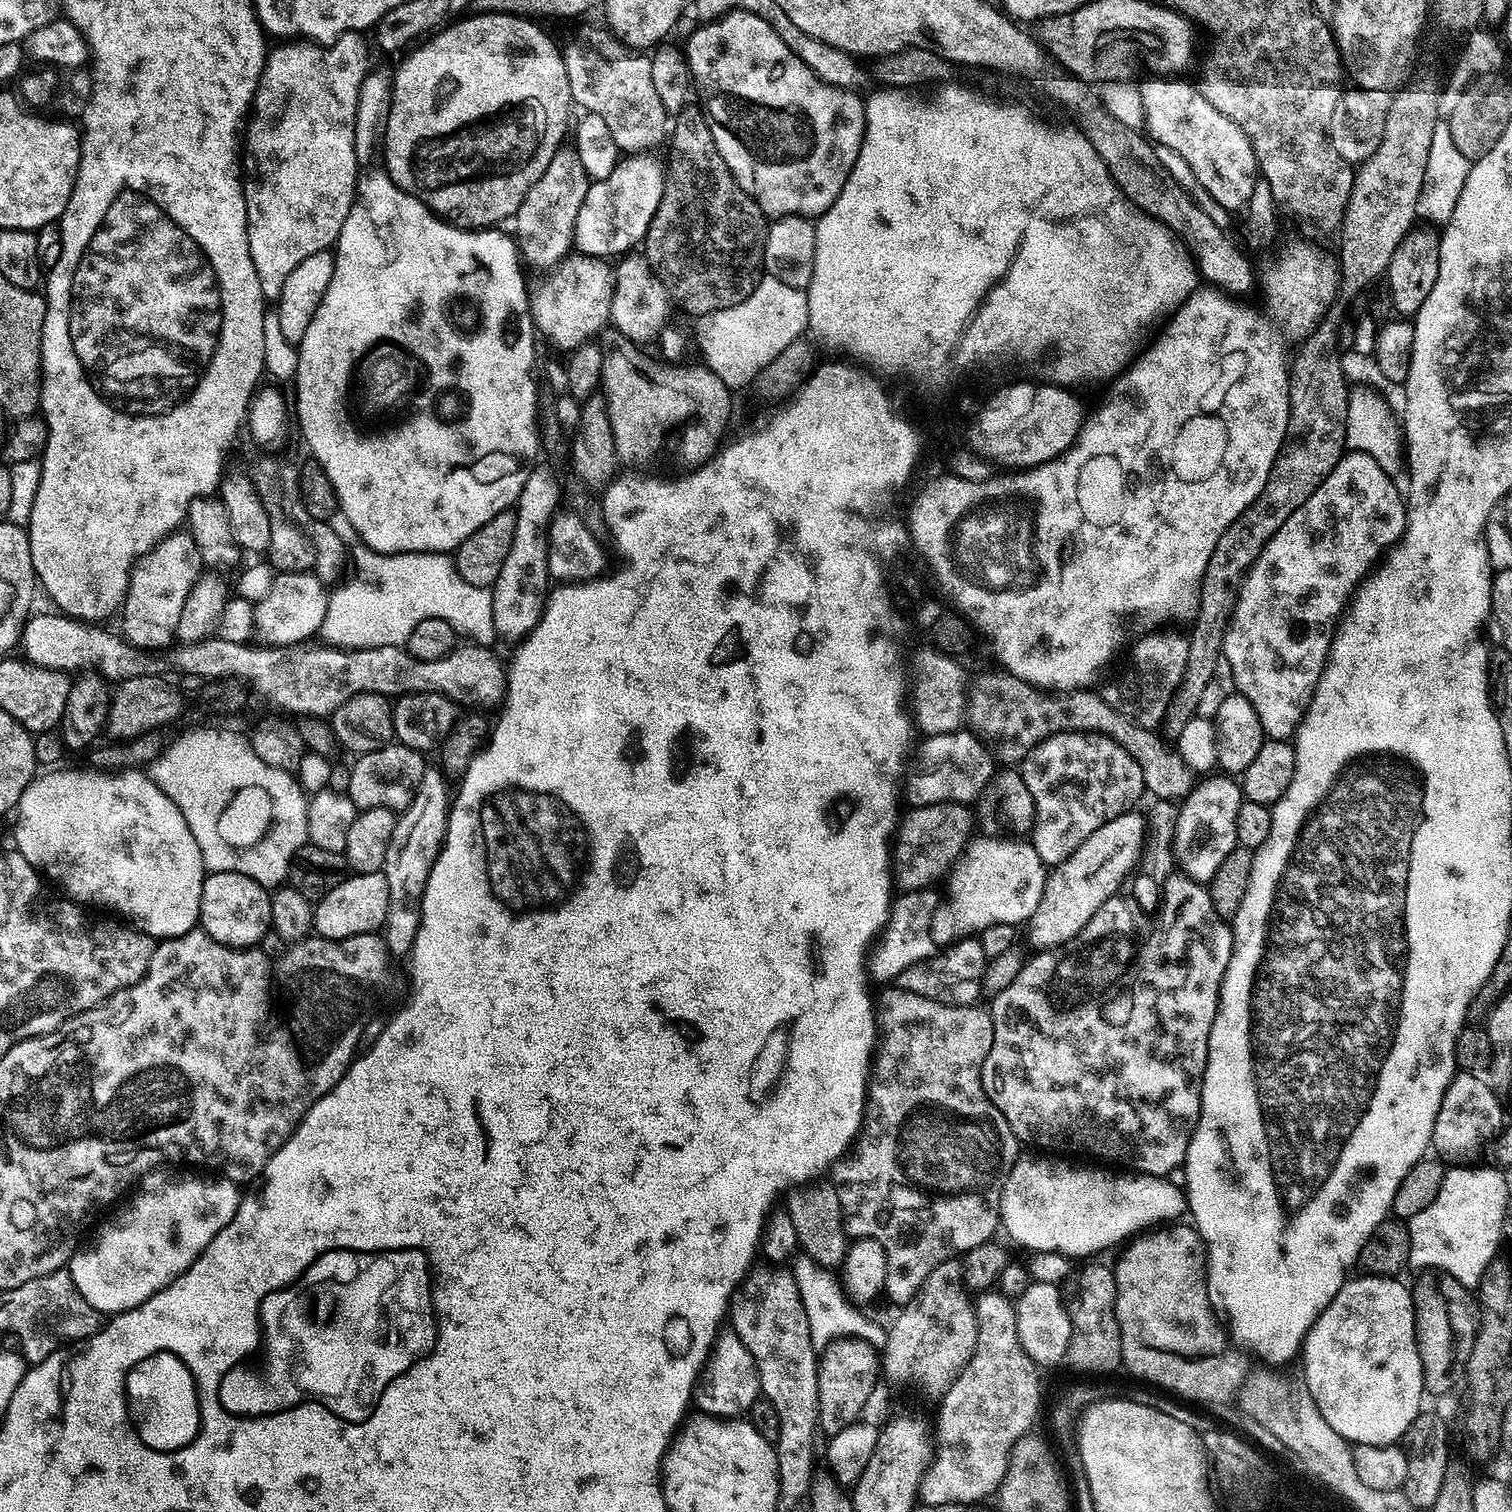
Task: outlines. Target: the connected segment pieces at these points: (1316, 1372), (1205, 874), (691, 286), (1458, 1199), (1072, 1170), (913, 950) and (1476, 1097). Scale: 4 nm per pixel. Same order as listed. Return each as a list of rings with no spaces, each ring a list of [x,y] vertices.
[[[1360,1274],[1357,1280],[1349,1278],[1345,1280],[1342,1290],[1338,1290],[1338,1294],[1334,1294],[1334,1302],[1330,1302],[1330,1306],[1326,1306],[1326,1310],[1322,1310],[1322,1314],[1316,1319],[1314,1326],[1304,1335],[1302,1341],[1302,1355],[1304,1354],[1302,1379],[1304,1384],[1310,1390],[1310,1398],[1314,1398],[1314,1406],[1318,1406],[1318,1410],[1322,1410],[1322,1418],[1326,1418],[1326,1422],[1330,1422],[1331,1428],[1337,1434],[1342,1434],[1342,1438],[1348,1441],[1349,1445],[1386,1446],[1403,1441],[1406,1430],[1416,1421],[1416,1417],[1422,1411],[1420,1403],[1426,1400],[1426,1393],[1423,1386],[1422,1361],[1416,1345],[1415,1304],[1412,1301],[1412,1291],[1413,1289],[1408,1284],[1404,1285],[1400,1278],[1367,1274]]]
[[[1214,774],[1203,779],[1187,796],[1183,797],[1176,814],[1176,829],[1172,839],[1172,858],[1183,875],[1198,884],[1207,885],[1214,878],[1214,870],[1222,866],[1226,854],[1238,846],[1236,819],[1240,816],[1242,788],[1235,779]]]
[[[712,151],[700,152],[700,164],[696,164],[696,160],[692,160],[692,164],[688,164],[688,168],[684,168],[684,164],[680,164],[680,156],[676,156],[676,152],[668,152],[662,201],[658,204],[658,210],[655,211],[654,218],[651,219],[650,226],[647,228],[647,234],[642,242],[642,248],[645,248],[645,250],[643,249],[642,252],[645,260],[648,261],[648,264],[651,266],[652,271],[657,278],[663,282],[663,285],[666,286],[668,297],[675,304],[675,307],[679,311],[682,309],[686,313],[692,315],[692,318],[697,318],[709,313],[714,313],[718,310],[725,310],[732,306],[738,306],[740,302],[744,302],[744,300],[754,292],[757,284],[764,275],[764,250],[767,242],[769,225],[769,219],[764,211],[740,186],[738,186],[737,180],[720,155]]]
[[[1476,1166],[1449,1167],[1434,1202],[1407,1221],[1411,1238],[1408,1264],[1416,1267],[1416,1270],[1439,1270],[1443,1275],[1453,1276],[1458,1282],[1462,1282],[1462,1286],[1476,1290],[1479,1289],[1480,1279],[1499,1253],[1496,1251],[1500,1248],[1500,1235],[1504,1232],[1504,1215],[1508,1212],[1508,1180],[1499,1172],[1499,1167],[1472,1167]]]
[[[1060,1154],[1036,1155],[1040,1156],[1021,1155],[1017,1159],[1006,1178],[1004,1193],[1000,1199],[1000,1222],[1003,1231],[1008,1231],[1009,1238],[1028,1248],[1029,1253],[1057,1252],[1069,1258],[1092,1258],[1095,1257],[1092,1256],[1095,1252],[1104,1252],[1115,1244],[1123,1245],[1145,1230],[1155,1229],[1165,1222],[1179,1221],[1183,1217],[1180,1215],[1185,1215],[1188,1206],[1185,1189],[1179,1183],[1171,1184],[1171,1179],[1133,1174],[1128,1170],[1113,1170],[1108,1166],[1091,1168],[1088,1164],[1075,1164],[1072,1161],[1075,1159],[1065,1158]]]
[[[932,890],[906,892],[893,899],[888,910],[888,921],[866,956],[866,972],[873,981],[895,981],[902,970],[929,959],[937,951],[938,946],[932,941],[932,916],[938,903],[938,896],[934,893]]]
[[[1457,1071],[1456,1077],[1450,1082],[1446,1094],[1442,1098],[1442,1106],[1438,1106],[1438,1118],[1434,1122],[1434,1134],[1432,1135],[1432,1148],[1440,1151],[1439,1155],[1448,1162],[1472,1162],[1476,1155],[1491,1142],[1497,1139],[1498,1134],[1503,1133],[1506,1124],[1499,1120],[1504,1108],[1500,1105],[1501,1097],[1493,1090],[1487,1079],[1481,1078],[1475,1072]]]

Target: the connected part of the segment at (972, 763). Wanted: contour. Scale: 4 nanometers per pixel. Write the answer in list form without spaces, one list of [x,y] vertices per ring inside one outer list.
[[[968,730],[929,736],[923,742],[925,744],[911,757],[910,767],[902,780],[903,795],[904,792],[908,795],[907,803],[921,808],[931,804],[971,805],[978,800],[994,775],[994,758],[987,745]]]

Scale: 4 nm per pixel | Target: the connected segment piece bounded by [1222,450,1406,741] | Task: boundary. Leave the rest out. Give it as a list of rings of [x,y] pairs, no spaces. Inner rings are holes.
[[[1345,451],[1338,466],[1334,466],[1334,470],[1330,470],[1330,474],[1322,482],[1322,486],[1318,486],[1314,490],[1314,494],[1310,494],[1310,498],[1306,498],[1306,502],[1302,502],[1302,506],[1298,510],[1294,510],[1294,514],[1290,514],[1290,518],[1286,518],[1286,522],[1282,522],[1282,530],[1278,530],[1278,534],[1274,534],[1274,538],[1270,538],[1270,542],[1266,542],[1262,554],[1254,562],[1252,569],[1248,571],[1248,577],[1242,582],[1232,621],[1228,623],[1228,629],[1224,635],[1222,660],[1226,668],[1232,672],[1233,681],[1236,683],[1235,691],[1244,696],[1246,702],[1250,702],[1250,706],[1254,706],[1255,712],[1258,713],[1258,722],[1262,722],[1262,730],[1267,739],[1291,741],[1295,737],[1304,712],[1308,709],[1308,703],[1312,701],[1316,684],[1324,673],[1324,665],[1328,662],[1328,652],[1332,649],[1332,637],[1336,635],[1337,627],[1356,589],[1373,571],[1377,561],[1404,535],[1406,500],[1401,489],[1400,492],[1396,489],[1396,483],[1397,481],[1393,477],[1386,474],[1386,470],[1382,470],[1382,466],[1378,466],[1378,462],[1374,462],[1374,458],[1370,458],[1370,454]]]

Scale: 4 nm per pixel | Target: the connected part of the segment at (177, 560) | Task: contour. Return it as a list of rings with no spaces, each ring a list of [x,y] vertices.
[[[175,530],[153,545],[151,551],[140,557],[132,565],[128,577],[128,592],[124,595],[122,613],[124,612],[124,630],[122,636],[134,647],[145,649],[166,649],[176,640],[178,618],[182,614],[182,605],[194,586],[196,579],[202,575],[202,561],[198,546],[188,530]]]

